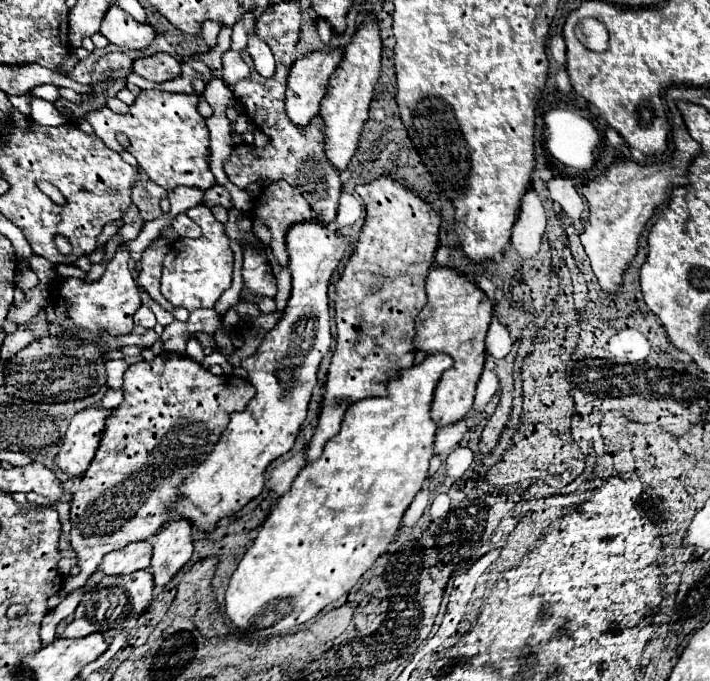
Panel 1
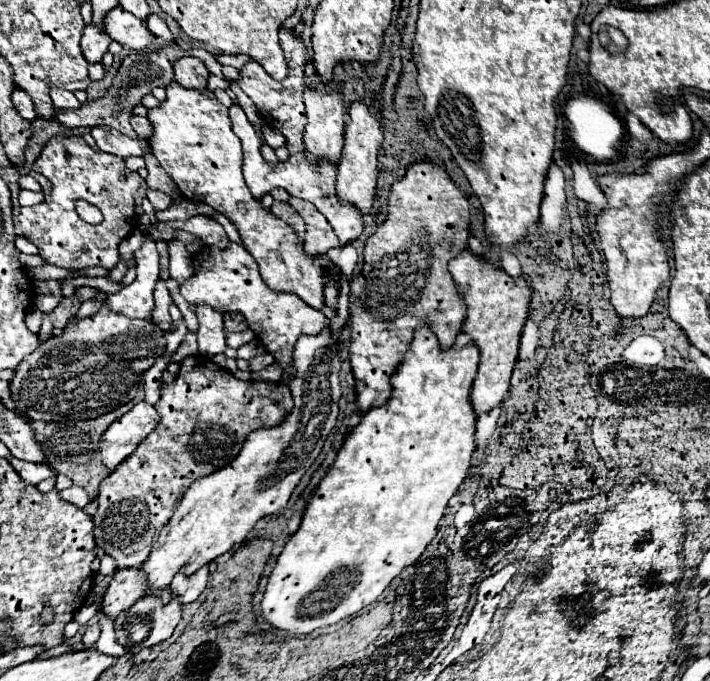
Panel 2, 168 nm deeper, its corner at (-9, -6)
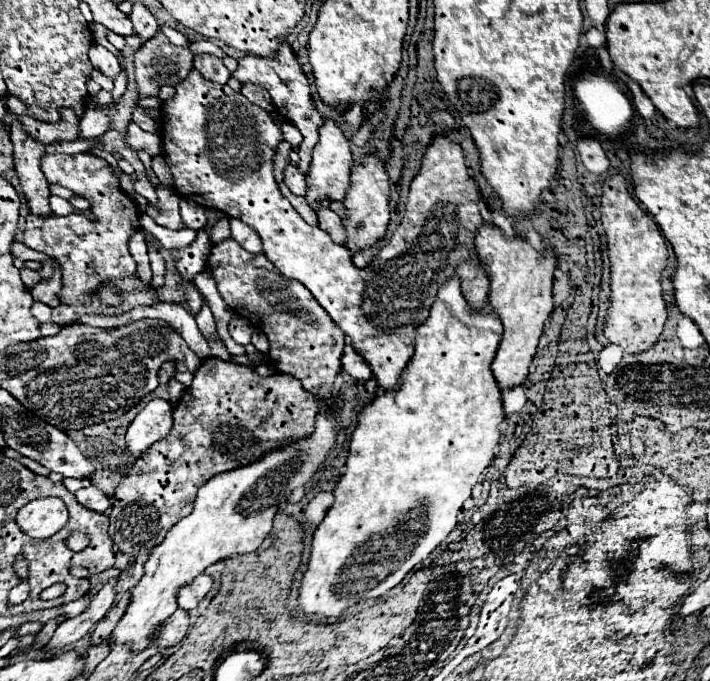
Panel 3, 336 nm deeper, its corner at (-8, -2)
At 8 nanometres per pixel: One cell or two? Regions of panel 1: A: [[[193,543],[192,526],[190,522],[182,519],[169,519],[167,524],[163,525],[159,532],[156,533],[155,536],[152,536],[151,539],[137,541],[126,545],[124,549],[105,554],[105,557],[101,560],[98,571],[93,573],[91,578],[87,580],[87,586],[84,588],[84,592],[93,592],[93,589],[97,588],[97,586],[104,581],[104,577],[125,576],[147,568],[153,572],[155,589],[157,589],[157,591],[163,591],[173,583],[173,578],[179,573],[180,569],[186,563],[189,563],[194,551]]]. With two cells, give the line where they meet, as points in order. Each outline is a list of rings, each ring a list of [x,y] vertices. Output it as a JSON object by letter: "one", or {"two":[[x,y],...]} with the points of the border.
{"A":{"two":[[151,539],[152,553],[149,567]]}}

